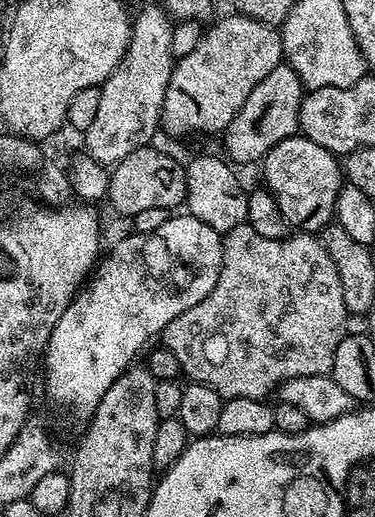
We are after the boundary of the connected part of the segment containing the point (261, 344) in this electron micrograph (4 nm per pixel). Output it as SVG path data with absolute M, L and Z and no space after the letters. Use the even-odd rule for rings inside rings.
M246 222L235 226L230 232L224 233L221 242L221 269L211 294L207 294L207 298L203 298L203 302L183 310L183 314L179 314L179 318L167 322L159 340L167 350L171 350L171 354L175 354L179 358L179 362L183 365L184 375L186 377L189 375L188 379L192 383L209 384L211 390L215 390L221 395L222 400L227 401L231 398L265 400L268 397L268 392L269 395L276 393L281 384L291 378L328 376L332 373L335 350L339 350L339 342L347 334L345 319L347 319L347 313L343 302L343 286L339 286L339 270L335 270L335 262L331 262L331 254L327 254L324 244L316 235L289 234L280 240L272 240L271 238L263 238Z

